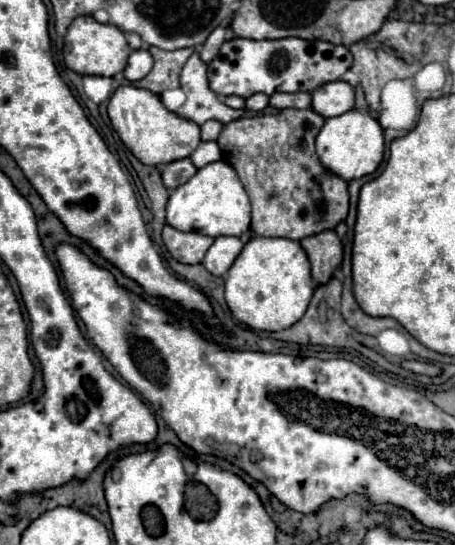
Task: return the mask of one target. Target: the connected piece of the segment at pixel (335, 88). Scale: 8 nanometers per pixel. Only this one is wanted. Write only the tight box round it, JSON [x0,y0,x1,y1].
[313,81,355,119]

